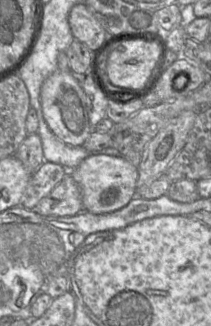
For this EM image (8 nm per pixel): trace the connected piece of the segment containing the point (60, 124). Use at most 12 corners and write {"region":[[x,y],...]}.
{"region":[[56,70],[40,88],[44,120],[72,146],[92,132],[79,78]]}

